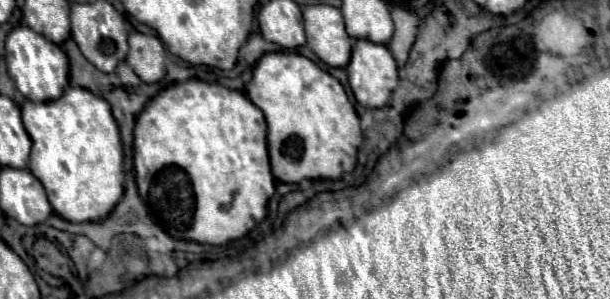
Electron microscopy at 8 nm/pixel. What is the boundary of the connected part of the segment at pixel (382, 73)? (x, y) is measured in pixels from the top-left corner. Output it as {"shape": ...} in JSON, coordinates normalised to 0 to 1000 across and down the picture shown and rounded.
{"shape":[[[582,134],[575,207],[569,221],[572,241],[572,281],[589,348],[605,361],[628,361],[648,301],[654,254],[651,254],[651,214],[641,187],[638,161],[631,147],[608,147],[608,134]]]}

